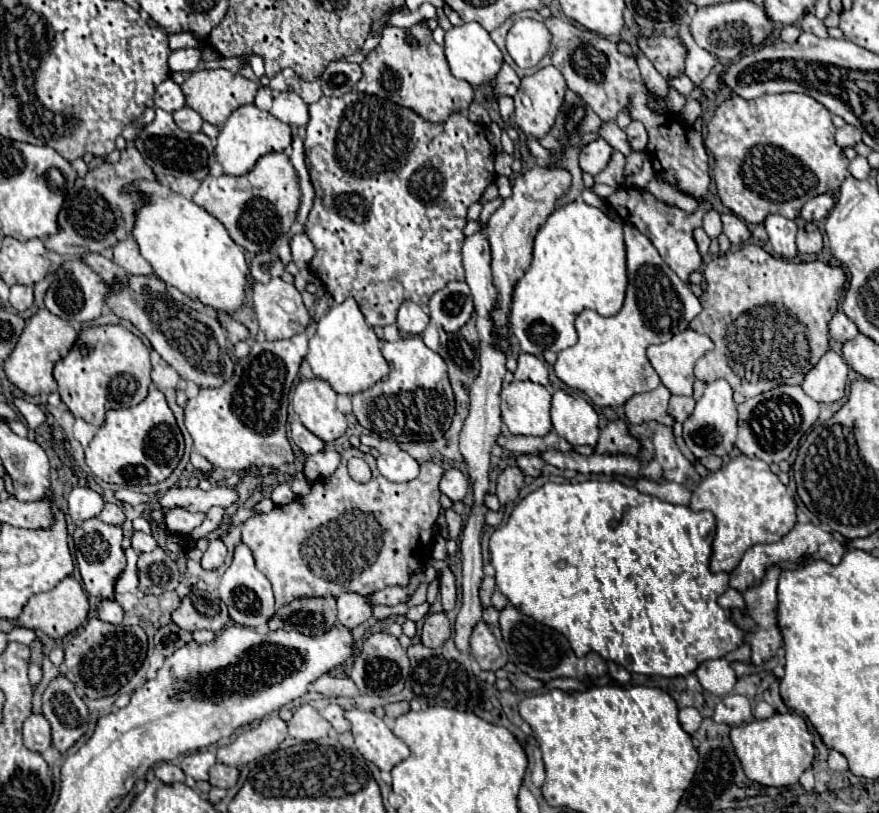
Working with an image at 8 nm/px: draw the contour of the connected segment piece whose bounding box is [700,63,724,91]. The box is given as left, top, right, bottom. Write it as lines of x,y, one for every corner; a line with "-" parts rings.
718,63
714,69
712,69
712,73
700,83
700,89
702,91
718,91
720,87
722,87
722,81
720,81
720,75
722,75
722,69
724,69
724,65
722,63

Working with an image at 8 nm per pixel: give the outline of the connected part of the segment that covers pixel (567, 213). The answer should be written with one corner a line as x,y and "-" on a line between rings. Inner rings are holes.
576,199
564,207
558,207
544,227
540,227
534,241
534,257
524,275
516,281
512,291
512,307
510,307
510,325
512,335
518,339
520,349
530,355
542,355
548,351
562,351
576,343
574,317
582,309
594,309
602,317
616,315
622,307
626,293
626,251
624,251
624,235
622,223
618,219
610,219
602,209
586,205
582,199

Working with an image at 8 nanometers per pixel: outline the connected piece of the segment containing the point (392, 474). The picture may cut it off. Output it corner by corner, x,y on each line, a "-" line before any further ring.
398,451
394,455
380,455
378,471
388,481
402,483
402,481
412,481
418,475
418,463
406,451

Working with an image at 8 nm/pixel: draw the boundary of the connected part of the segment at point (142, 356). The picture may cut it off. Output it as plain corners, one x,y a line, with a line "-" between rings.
102,325
84,327
78,333
70,353
54,365
54,379
62,403
66,403
72,415
100,427
108,409
134,407
146,399
152,383
150,369
150,351
136,335
122,325

